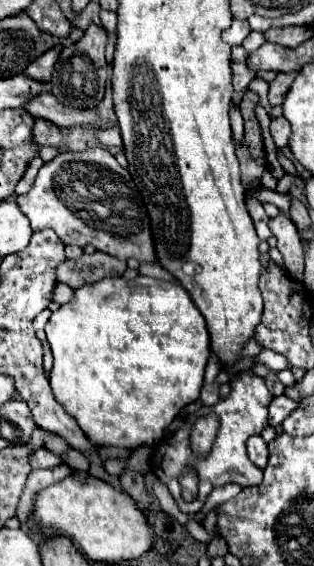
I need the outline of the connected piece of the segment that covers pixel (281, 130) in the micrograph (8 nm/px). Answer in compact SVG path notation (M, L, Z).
M284 117L272 119L272 123L270 123L270 135L272 135L274 145L278 149L286 147L288 145L288 139L290 139L290 123Z

